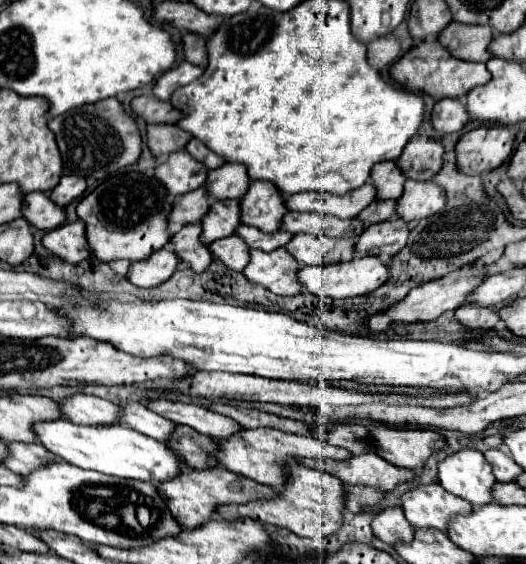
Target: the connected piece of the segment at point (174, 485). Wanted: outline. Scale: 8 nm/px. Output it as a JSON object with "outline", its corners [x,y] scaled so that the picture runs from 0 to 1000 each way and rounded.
{"outline":[[[422,826],[411,830],[392,830],[388,837],[369,833],[369,830],[350,830],[335,851],[319,851],[319,858],[300,858],[297,862],[304,879],[319,890],[319,904],[327,908],[331,922],[346,936],[373,936],[388,926],[399,922],[403,908],[418,894],[468,894],[475,887],[494,887],[494,883],[521,883],[525,869],[502,858],[490,858],[475,848],[464,848],[456,840],[445,840]]]}

